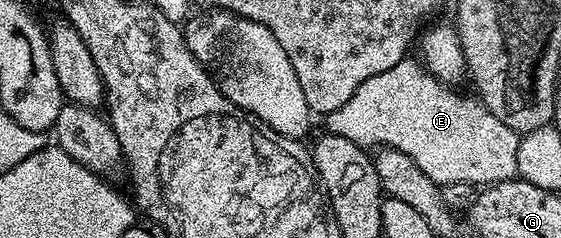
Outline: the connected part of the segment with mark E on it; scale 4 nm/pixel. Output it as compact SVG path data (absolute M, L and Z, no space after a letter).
M406 58L382 74L366 78L338 110L327 113L327 131L350 138L350 142L365 150L402 150L441 186L487 186L513 179L517 175L521 137L510 126L498 122L479 99L459 96L452 88L455 87L432 75L423 63L415 64L412 58Z

